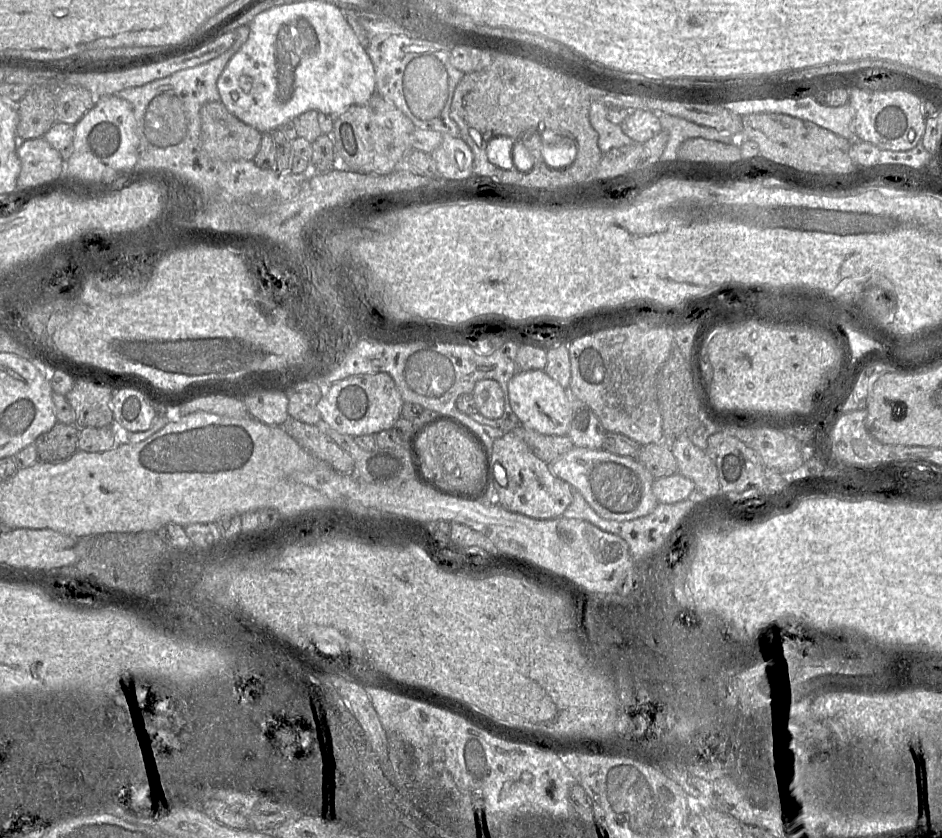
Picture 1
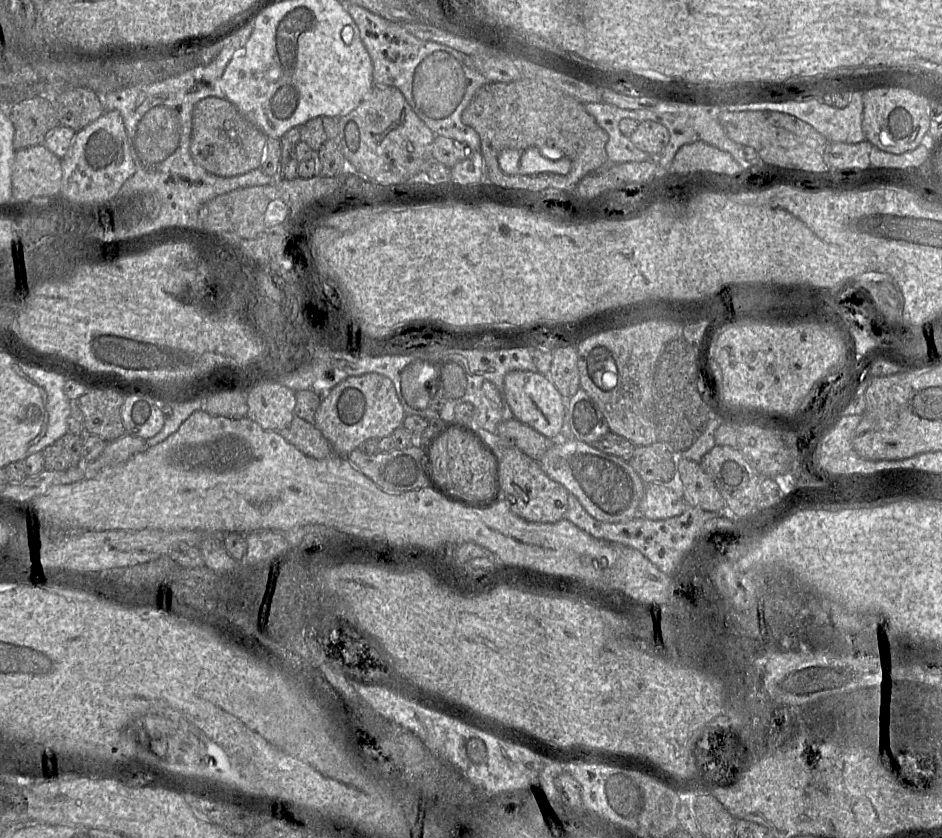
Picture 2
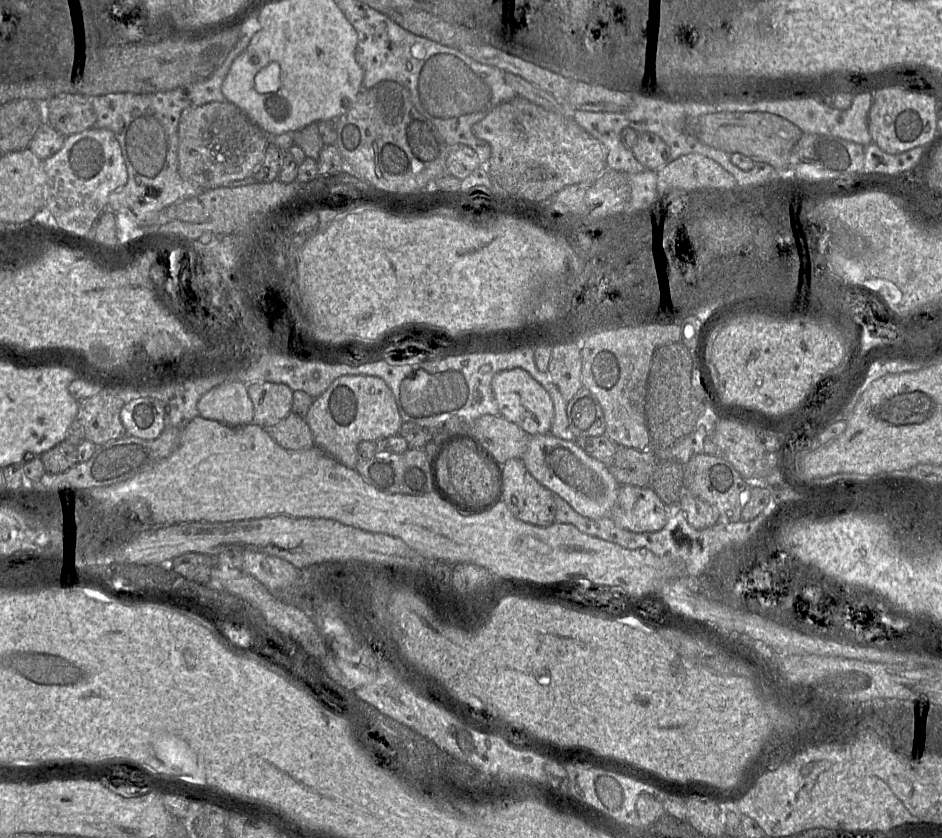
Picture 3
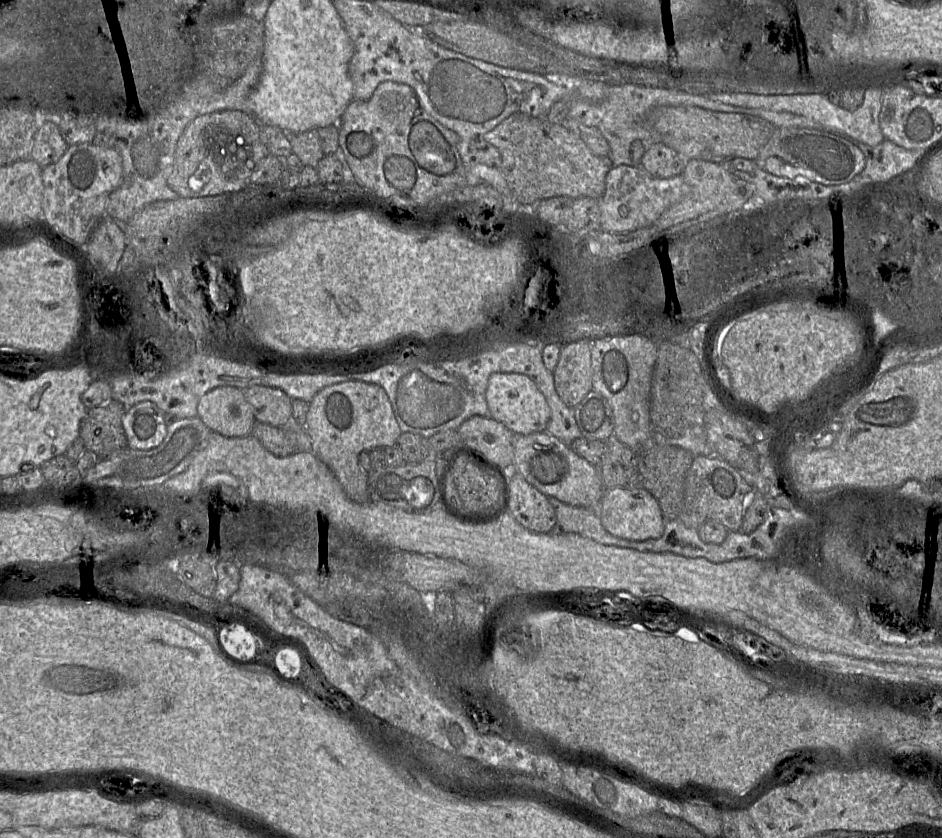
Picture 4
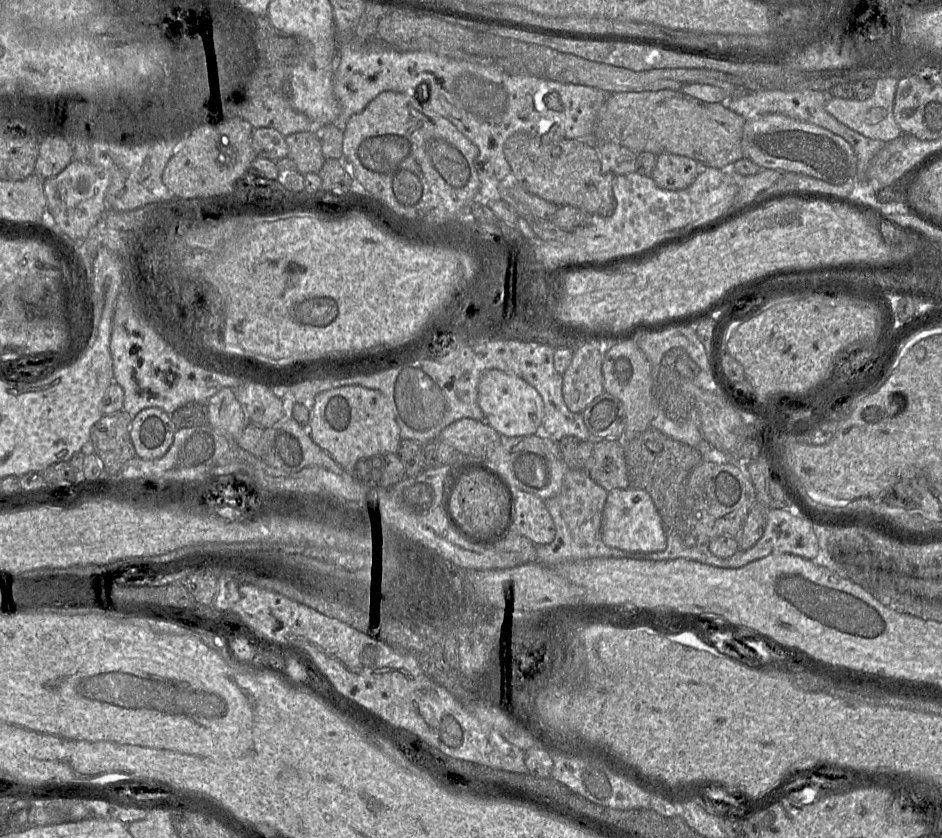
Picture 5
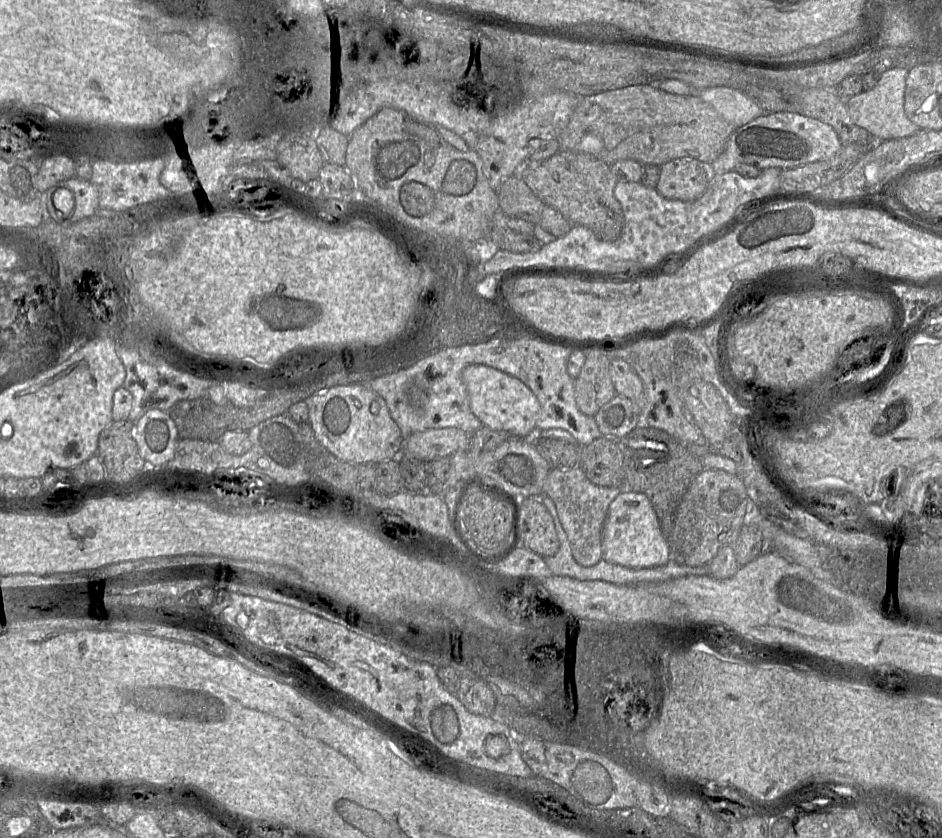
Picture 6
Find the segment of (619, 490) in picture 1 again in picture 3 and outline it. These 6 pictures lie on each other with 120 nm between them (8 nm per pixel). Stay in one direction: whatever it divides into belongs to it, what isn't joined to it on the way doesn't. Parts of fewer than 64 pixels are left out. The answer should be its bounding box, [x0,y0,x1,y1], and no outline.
[521,433,620,519]

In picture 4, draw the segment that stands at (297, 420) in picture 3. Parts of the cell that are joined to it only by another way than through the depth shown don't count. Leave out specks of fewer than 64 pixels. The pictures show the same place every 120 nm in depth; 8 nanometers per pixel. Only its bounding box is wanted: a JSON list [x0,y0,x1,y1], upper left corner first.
[250,421,304,456]

